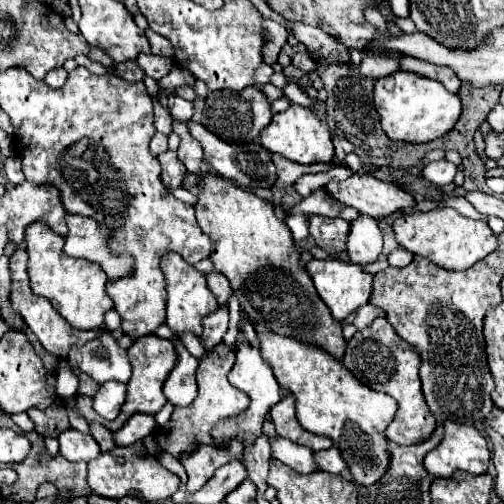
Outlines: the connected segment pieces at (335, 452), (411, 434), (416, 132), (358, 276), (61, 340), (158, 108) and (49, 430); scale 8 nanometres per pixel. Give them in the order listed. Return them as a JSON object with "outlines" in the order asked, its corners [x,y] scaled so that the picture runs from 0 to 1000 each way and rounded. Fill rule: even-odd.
{"outlines":[[[[657,887],[649,895],[629,895],[625,911],[629,911],[633,931],[649,935],[649,938],[688,938],[688,931],[692,931],[669,887]]],[[[764,629],[744,633],[724,657],[708,657],[696,677],[688,677],[688,696],[681,712],[685,728],[740,776],[756,776],[776,784],[792,800],[788,831],[768,847],[764,867],[788,883],[819,883],[843,875],[863,851],[863,827],[855,823],[843,788],[835,780],[831,756],[831,724],[835,708],[819,696],[819,688],[796,673],[784,653],[772,645]]],[[[788,141],[744,165],[744,212],[756,228],[764,264],[784,280],[847,284],[879,272],[915,228],[915,196],[907,185],[887,181],[871,161],[835,153],[827,145]]],[[[617,514],[605,526],[609,542],[617,546],[625,573],[633,581],[633,589],[641,593],[641,601],[657,613],[657,625],[669,637],[681,637],[688,625],[696,625],[708,609],[724,605],[736,589],[736,569],[740,569],[740,546],[720,542],[716,530],[708,526],[692,526],[669,514],[649,514],[649,518],[633,518],[633,514]]],[[[34,494],[22,514],[18,514],[18,534],[22,534],[22,554],[26,554],[26,569],[22,569],[22,601],[26,601],[26,613],[34,613],[34,621],[46,629],[46,637],[54,641],[54,649],[73,665],[73,673],[81,677],[81,685],[113,704],[117,712],[133,708],[137,692],[145,685],[153,685],[157,669],[153,669],[153,657],[105,613],[105,605],[85,593],[85,589],[73,589],[62,569],[58,569],[58,550],[54,550],[54,498],[50,494]]],[[[302,194],[306,208],[306,250],[312,262],[337,268],[343,262],[343,236],[331,214],[323,212],[310,194]]],[[[109,796],[101,808],[93,808],[85,815],[58,812],[54,823],[69,839],[69,855],[89,867],[109,867],[113,859],[141,851],[133,800],[125,800],[125,796]]]]}

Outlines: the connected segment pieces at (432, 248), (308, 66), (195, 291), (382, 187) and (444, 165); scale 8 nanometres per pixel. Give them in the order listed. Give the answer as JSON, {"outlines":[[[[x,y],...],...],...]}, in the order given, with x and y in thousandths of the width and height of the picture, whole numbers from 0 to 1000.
{"outlines":[[[[895,411],[859,415],[847,423],[815,423],[796,427],[780,442],[784,474],[796,490],[823,506],[839,506],[883,534],[931,534],[946,518],[962,514],[970,502],[986,494],[986,466],[970,454],[962,438],[942,438],[931,431],[919,431]]],[[[585,105],[577,113],[577,129],[605,141],[605,145],[613,145],[613,141],[621,141],[629,133],[629,121],[625,121],[625,113],[617,105]]],[[[343,498],[335,506],[319,510],[319,538],[327,542],[327,554],[331,554],[331,633],[327,633],[327,641],[347,661],[379,657],[387,665],[399,665],[403,629],[415,625],[415,617],[423,617],[423,609],[431,609],[431,593],[415,577],[407,550],[383,526],[375,526],[355,502],[343,502]]],[[[732,343],[696,347],[677,363],[649,363],[645,375],[681,407],[692,407],[740,435],[823,411],[823,395],[812,383],[792,375],[784,363],[752,359]]],[[[875,315],[875,319],[863,319],[863,323],[851,323],[843,335],[839,335],[839,351],[859,363],[863,371],[883,371],[899,359],[907,343],[907,327],[899,327],[895,319],[887,315]]]]}

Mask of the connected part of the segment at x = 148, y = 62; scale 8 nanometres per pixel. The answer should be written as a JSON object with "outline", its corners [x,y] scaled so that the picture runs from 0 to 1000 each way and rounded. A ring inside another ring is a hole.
{"outline":[[[280,105],[272,113],[272,125],[288,141],[288,149],[296,149],[304,157],[327,153],[339,141],[339,133],[343,133],[343,121],[335,121],[331,113],[319,113],[319,109],[288,109],[288,105]]]}

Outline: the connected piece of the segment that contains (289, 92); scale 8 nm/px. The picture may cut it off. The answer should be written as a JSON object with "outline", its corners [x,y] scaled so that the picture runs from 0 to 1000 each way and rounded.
{"outline":[[[573,165],[565,177],[562,177],[562,188],[577,200],[577,204],[589,204],[589,208],[605,208],[613,212],[617,208],[617,196],[585,169],[585,165]]]}

